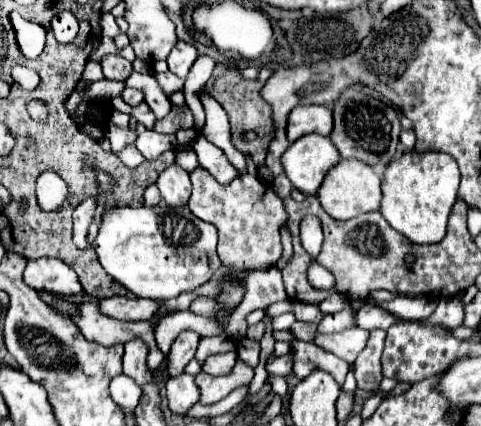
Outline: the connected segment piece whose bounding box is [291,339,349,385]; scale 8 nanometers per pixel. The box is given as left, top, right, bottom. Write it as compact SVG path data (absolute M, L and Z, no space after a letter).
M295 339L291 343L291 353L293 353L293 375L297 379L305 379L313 369L323 369L331 373L339 385L345 381L349 365L333 357L333 353L327 353L325 349L317 347L315 343Z

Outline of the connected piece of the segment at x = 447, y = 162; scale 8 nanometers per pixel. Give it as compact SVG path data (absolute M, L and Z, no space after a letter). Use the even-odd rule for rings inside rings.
M405 151L389 163L381 189L381 213L395 231L413 243L439 243L447 233L447 219L457 199L459 167L453 157L445 153Z

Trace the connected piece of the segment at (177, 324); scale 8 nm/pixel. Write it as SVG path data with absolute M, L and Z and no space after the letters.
M173 311L167 317L159 319L159 323L155 327L155 341L161 347L163 355L169 353L171 343L175 341L179 331L183 331L183 329L195 329L201 337L223 333L223 329L219 331L217 325L211 325L211 319L207 319L207 317L195 315L191 311Z

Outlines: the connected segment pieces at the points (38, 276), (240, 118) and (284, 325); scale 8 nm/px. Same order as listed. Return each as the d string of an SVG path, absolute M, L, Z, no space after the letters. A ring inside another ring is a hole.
M55 257L29 261L23 273L23 279L29 287L37 291L55 293L55 295L71 297L83 291L77 273L69 265L65 265L61 259L55 259Z
M227 71L217 79L209 79L209 85L207 85L207 91L213 95L215 101L219 101L225 107L225 111L229 115L231 135L233 135L231 139L237 141L237 149L241 149L243 153L251 153L255 163L265 161L269 141L273 139L273 109L269 109L269 103L261 97L263 85L265 83L261 83L261 81L243 79L237 71ZM245 131L255 131L257 133L255 143L247 143L247 141L241 139L241 133L245 133Z
M285 313L285 315L275 317L275 319L271 321L271 325L273 325L275 331L281 331L281 329L289 329L289 327L293 325L293 321L295 321L295 315L293 315L293 313Z

